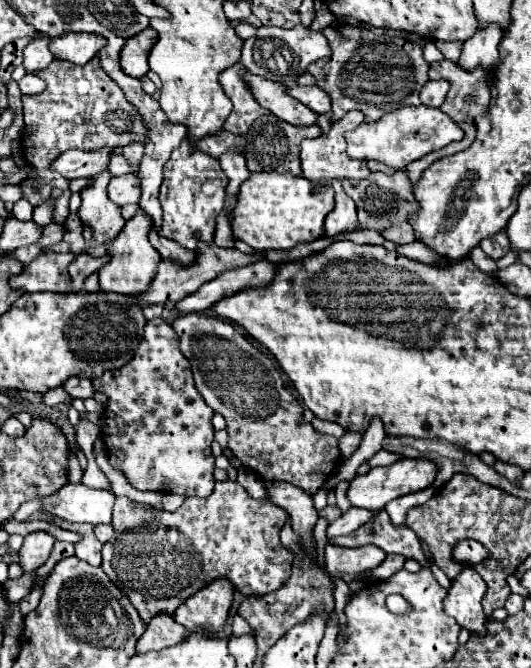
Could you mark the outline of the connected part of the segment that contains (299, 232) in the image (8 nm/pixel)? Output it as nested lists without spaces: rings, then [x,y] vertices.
[[[251,173],[251,177],[239,187],[237,205],[231,211],[233,235],[245,241],[255,251],[291,249],[297,243],[313,241],[323,235],[323,221],[335,207],[333,187],[323,185],[319,193],[313,193],[313,183],[305,177],[293,177],[285,173]]]

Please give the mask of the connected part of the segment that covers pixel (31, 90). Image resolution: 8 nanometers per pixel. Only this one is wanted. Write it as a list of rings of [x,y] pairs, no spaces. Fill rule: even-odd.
[[[25,75],[21,81],[19,81],[19,89],[23,95],[37,95],[45,89],[45,81],[37,75]]]

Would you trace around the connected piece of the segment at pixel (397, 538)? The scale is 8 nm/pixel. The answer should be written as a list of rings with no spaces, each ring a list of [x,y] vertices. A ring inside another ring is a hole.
[[[379,511],[369,523],[361,525],[353,535],[333,539],[333,543],[343,547],[377,545],[385,553],[401,553],[405,557],[417,559],[423,567],[427,567],[425,555],[419,545],[419,537],[409,527],[393,525],[387,511]]]

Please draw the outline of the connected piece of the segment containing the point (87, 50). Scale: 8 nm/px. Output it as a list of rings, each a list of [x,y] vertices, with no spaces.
[[[63,33],[49,41],[49,49],[57,59],[63,59],[75,65],[85,65],[105,45],[107,45],[107,39],[97,33]]]

